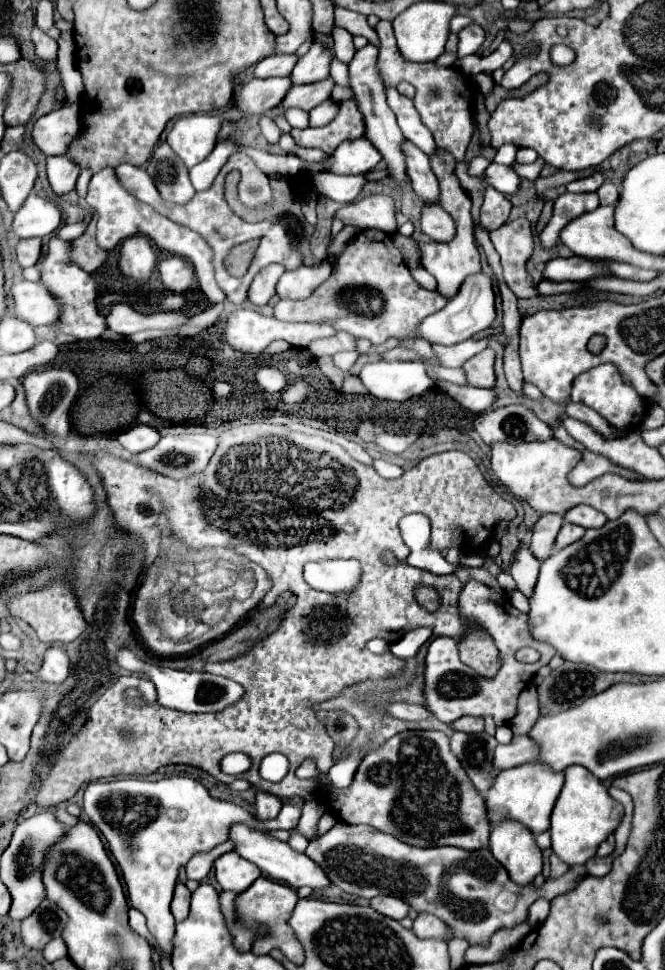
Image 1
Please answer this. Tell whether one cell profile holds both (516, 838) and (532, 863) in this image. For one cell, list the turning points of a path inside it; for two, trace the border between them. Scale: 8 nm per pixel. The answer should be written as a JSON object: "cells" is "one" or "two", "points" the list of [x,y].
{"cells":"one","points":[[520,853]]}

